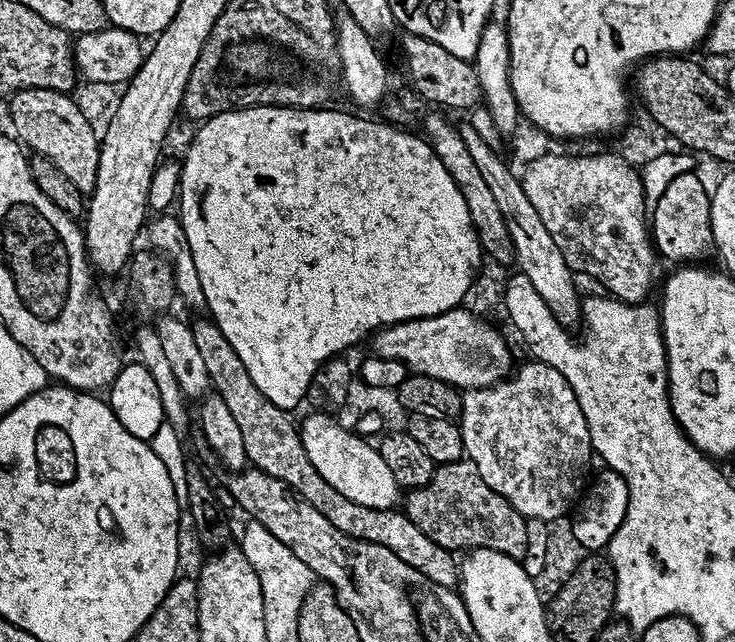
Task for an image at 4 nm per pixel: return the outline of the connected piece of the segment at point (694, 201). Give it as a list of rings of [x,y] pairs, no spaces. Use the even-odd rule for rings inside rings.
[[[689,170],[678,174],[660,196],[655,197],[650,208],[650,235],[653,245],[661,257],[676,262],[700,262],[704,255],[713,251],[712,223],[710,206],[712,197],[709,185],[704,185],[696,177],[695,171]]]

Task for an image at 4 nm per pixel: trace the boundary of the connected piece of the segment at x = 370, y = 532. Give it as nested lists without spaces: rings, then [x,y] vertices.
[[[211,318],[193,319],[191,325],[194,342],[198,345],[198,351],[206,362],[208,383],[226,402],[230,414],[234,414],[234,418],[238,422],[238,430],[242,430],[242,443],[246,445],[248,464],[251,467],[259,468],[260,471],[278,478],[296,495],[301,496],[306,502],[310,502],[310,506],[314,506],[314,510],[318,510],[318,514],[326,517],[336,527],[337,532],[346,536],[353,536],[355,540],[365,540],[367,544],[381,544],[386,546],[386,550],[394,550],[394,554],[398,554],[398,558],[402,558],[402,562],[414,566],[414,570],[418,570],[422,574],[426,574],[426,578],[430,578],[433,584],[452,588],[457,583],[457,557],[447,548],[435,544],[426,534],[422,534],[410,522],[408,516],[404,515],[403,511],[358,506],[358,502],[350,502],[350,498],[346,498],[346,494],[338,494],[338,490],[334,490],[334,486],[330,486],[330,482],[326,482],[326,478],[322,478],[322,474],[318,474],[318,470],[314,470],[314,466],[308,461],[304,453],[297,425],[288,421],[289,413],[285,409],[274,406],[274,402],[270,402],[270,398],[266,398],[266,394],[262,394],[262,390],[258,390],[258,386],[254,386],[254,378],[250,378],[250,370],[246,370],[242,358],[238,358],[238,350],[234,350],[234,346],[230,346],[230,342],[226,342],[226,334],[222,334],[222,330],[216,325],[215,320]]]

